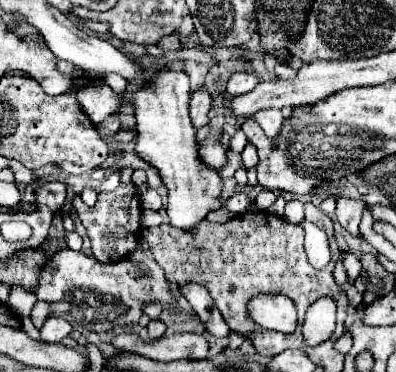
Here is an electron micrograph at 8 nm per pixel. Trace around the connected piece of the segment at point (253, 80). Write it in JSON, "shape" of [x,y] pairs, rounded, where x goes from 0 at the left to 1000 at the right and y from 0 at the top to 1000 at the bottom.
{"shape":[[[591,194],[591,199],[576,210],[571,247],[586,253],[586,258],[601,258],[601,253],[616,253],[616,247],[641,242],[652,220],[657,220],[657,215],[652,215],[636,194]]]}

